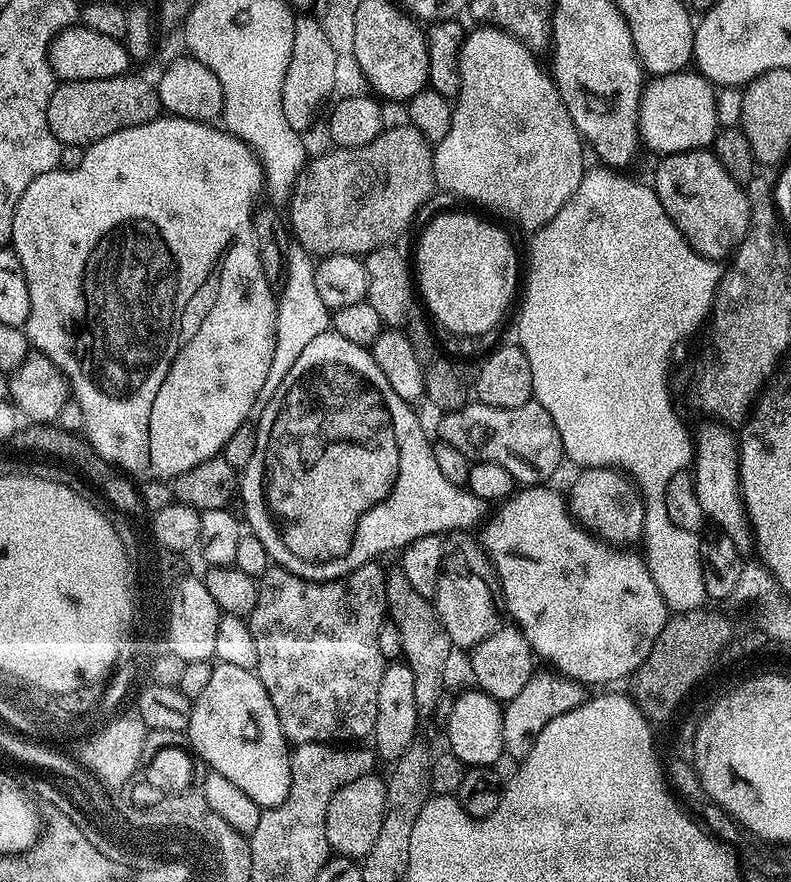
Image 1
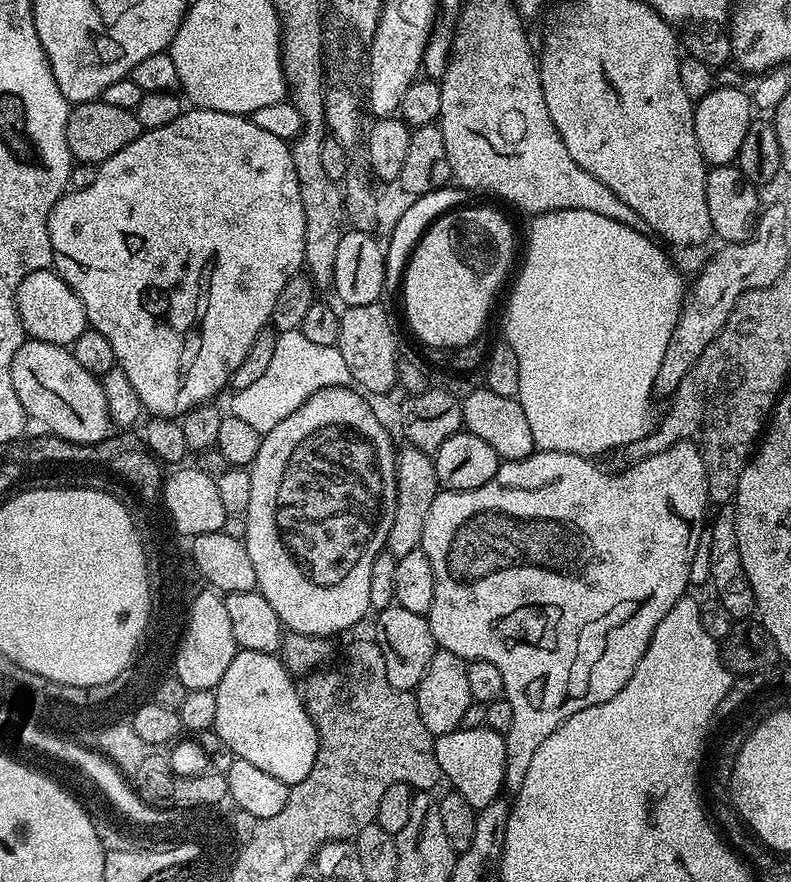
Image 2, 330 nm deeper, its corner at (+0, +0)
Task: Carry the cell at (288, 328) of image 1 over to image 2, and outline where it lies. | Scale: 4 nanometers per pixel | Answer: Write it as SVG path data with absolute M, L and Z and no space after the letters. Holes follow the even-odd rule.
M299 328L279 333L266 374L262 374L262 378L257 378L251 386L246 386L246 390L233 395L231 415L242 418L261 434L269 432L278 426L278 422L282 422L282 418L290 418L290 414L294 414L302 402L326 387L326 382L339 381L336 380L339 376L348 376L348 367L339 347L318 346L318 342L310 342L310 338L306 338Z

